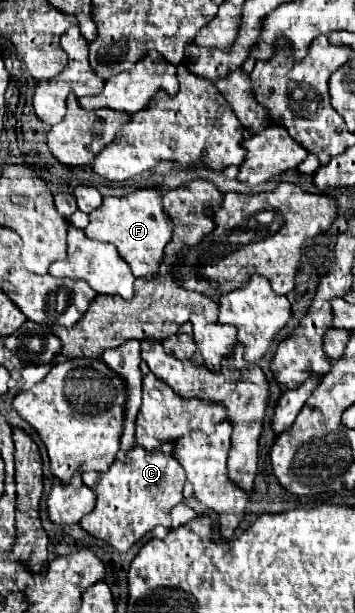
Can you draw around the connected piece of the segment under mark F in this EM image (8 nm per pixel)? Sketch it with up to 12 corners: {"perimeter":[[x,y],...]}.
{"perimeter":[[160,188],[106,196],[84,232],[154,276],[174,230]]}

